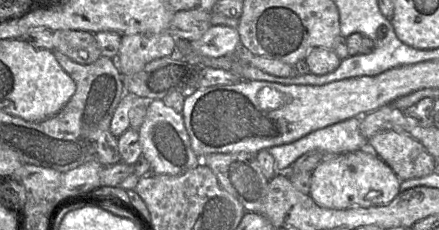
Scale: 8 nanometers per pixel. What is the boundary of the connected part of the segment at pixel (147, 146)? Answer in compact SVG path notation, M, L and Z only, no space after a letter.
M154 99L150 102L138 132L142 155L149 161L153 174L180 175L202 162L191 147L182 114L168 107L163 100Z

